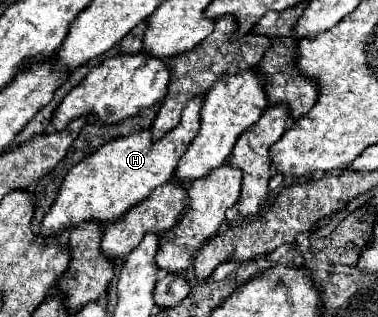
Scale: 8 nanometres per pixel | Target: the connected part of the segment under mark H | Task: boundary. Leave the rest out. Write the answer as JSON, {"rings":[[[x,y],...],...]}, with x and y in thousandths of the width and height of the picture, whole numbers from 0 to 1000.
{"rings":[[[537,303],[505,309],[489,341],[474,397],[447,410],[431,435],[405,442],[394,410],[373,410],[347,429],[304,435],[272,454],[257,479],[214,505],[183,536],[156,599],[156,618],[124,681],[114,688],[108,744],[146,744],[177,713],[204,713],[230,694],[257,694],[272,707],[320,688],[352,644],[384,631],[415,587],[447,574],[468,530],[474,498],[489,486],[495,461],[526,416],[532,397],[532,334]]]}

